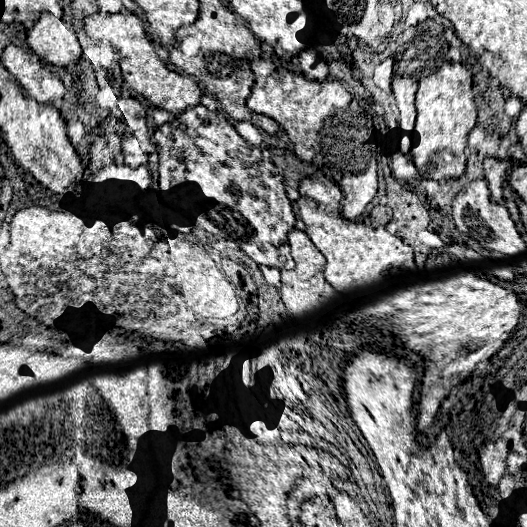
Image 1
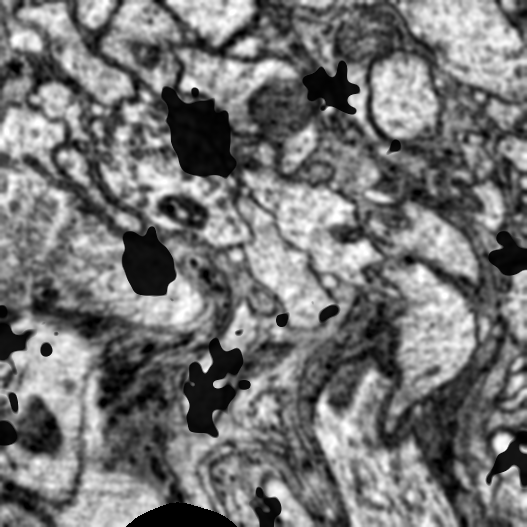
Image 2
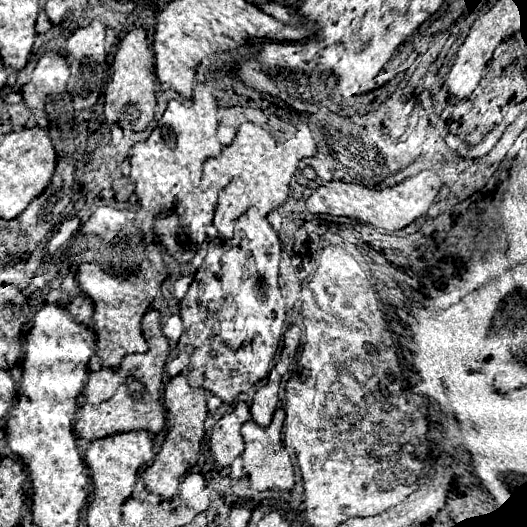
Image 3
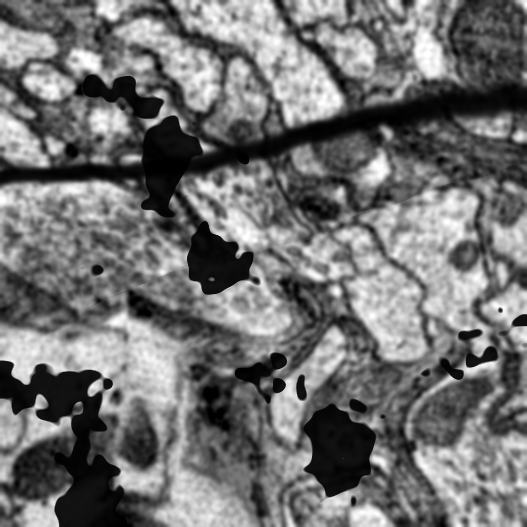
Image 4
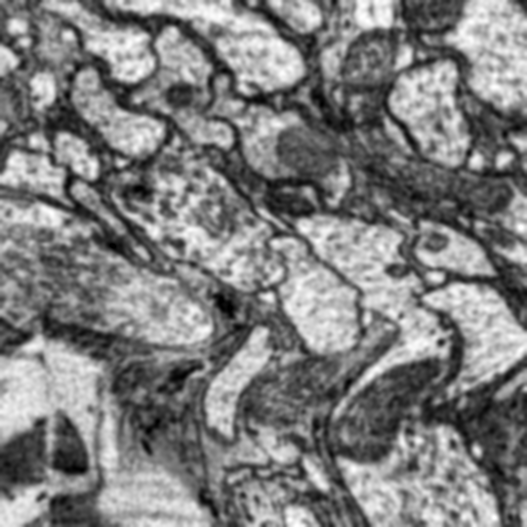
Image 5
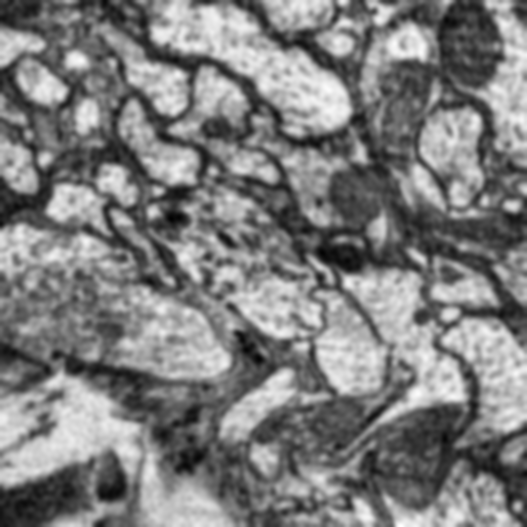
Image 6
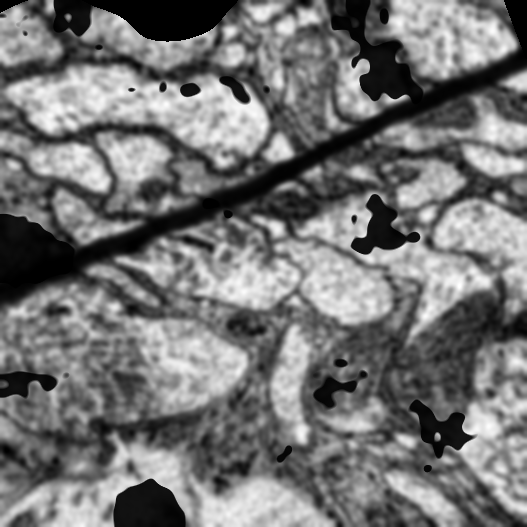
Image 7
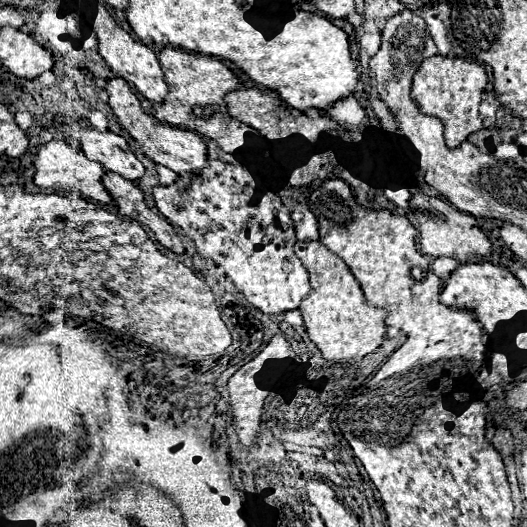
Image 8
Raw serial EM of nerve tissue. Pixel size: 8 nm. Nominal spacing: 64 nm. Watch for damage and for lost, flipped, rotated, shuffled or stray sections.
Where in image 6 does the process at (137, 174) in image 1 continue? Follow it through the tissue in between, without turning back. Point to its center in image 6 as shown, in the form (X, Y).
(73, 204)

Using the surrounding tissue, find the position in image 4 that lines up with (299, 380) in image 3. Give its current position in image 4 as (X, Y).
(157, 220)

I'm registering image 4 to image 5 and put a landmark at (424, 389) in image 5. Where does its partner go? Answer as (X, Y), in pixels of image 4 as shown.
(491, 396)

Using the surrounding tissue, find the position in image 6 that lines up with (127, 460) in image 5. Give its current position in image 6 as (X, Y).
(168, 495)

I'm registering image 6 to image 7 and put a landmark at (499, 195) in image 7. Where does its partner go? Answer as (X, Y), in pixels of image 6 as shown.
(521, 325)

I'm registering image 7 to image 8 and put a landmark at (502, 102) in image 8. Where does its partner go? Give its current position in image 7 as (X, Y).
(428, 75)

